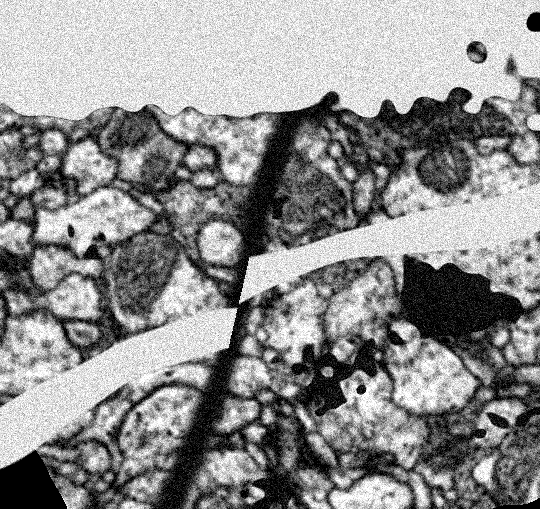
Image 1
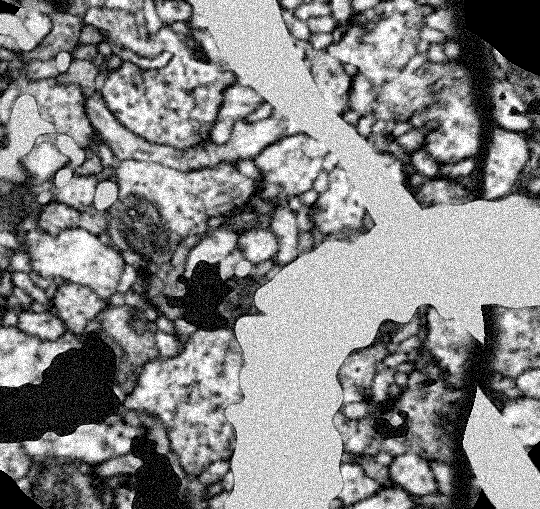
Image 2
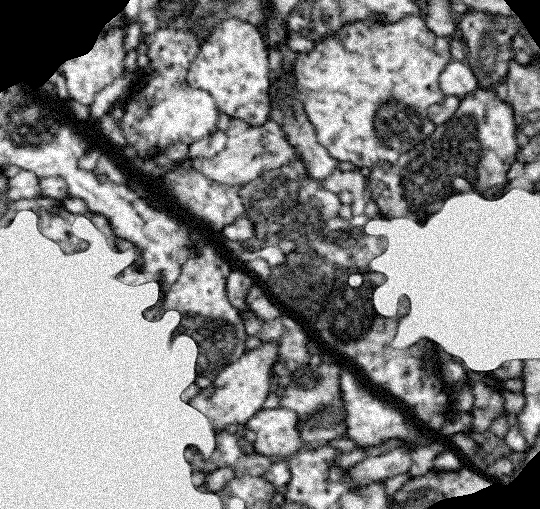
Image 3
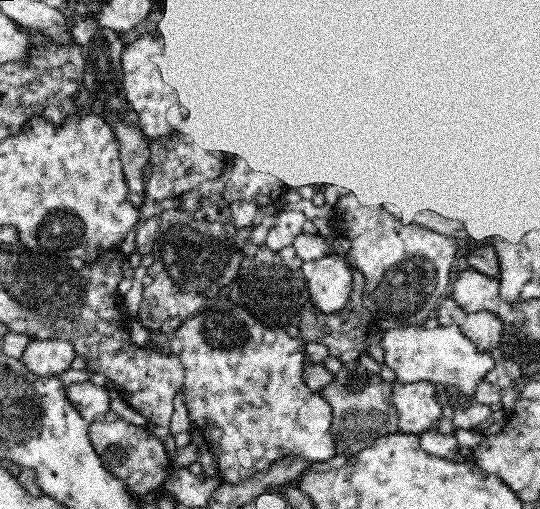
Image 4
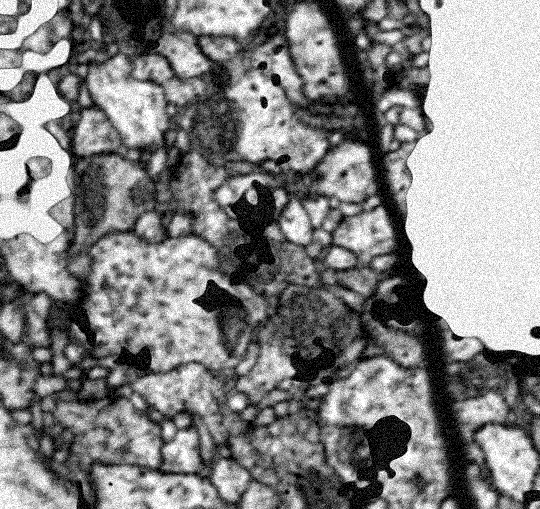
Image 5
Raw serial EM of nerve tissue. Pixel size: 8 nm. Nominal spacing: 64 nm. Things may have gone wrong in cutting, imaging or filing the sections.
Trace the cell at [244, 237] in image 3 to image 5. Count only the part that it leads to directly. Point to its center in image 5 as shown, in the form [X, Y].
[340, 259]

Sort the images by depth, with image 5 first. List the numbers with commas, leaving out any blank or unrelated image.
5, 2, 4, 1, 3

